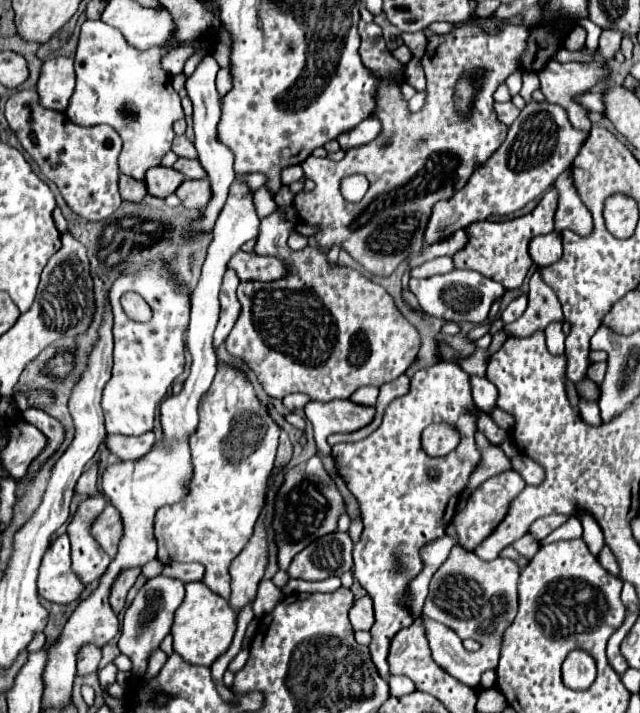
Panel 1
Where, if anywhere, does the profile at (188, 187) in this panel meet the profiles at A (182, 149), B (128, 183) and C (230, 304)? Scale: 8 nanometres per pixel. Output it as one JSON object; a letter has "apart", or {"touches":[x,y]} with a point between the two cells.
{"A":"apart","B":"apart","C":"apart"}

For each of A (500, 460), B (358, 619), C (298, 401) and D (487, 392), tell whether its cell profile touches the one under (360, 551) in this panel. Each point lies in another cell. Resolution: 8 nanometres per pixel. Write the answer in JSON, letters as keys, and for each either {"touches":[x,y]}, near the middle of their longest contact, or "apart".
{"A":{"touches":[478,460]},"B":{"touches":[373,609]},"C":"apart","D":{"touches":[471,391]}}

